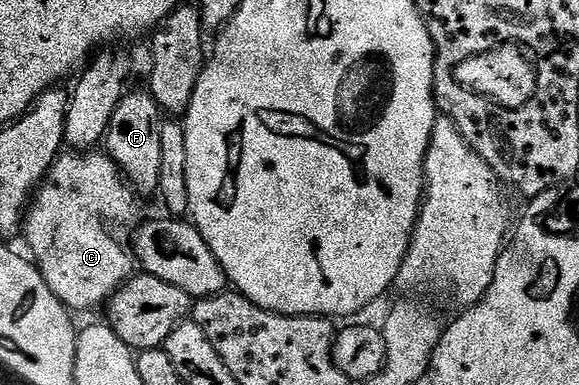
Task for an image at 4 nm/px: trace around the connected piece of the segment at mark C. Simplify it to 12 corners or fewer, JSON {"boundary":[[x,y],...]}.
{"boundary":[[62,153],[25,213],[43,281],[89,311],[135,274],[109,235],[138,196],[108,153]]}

